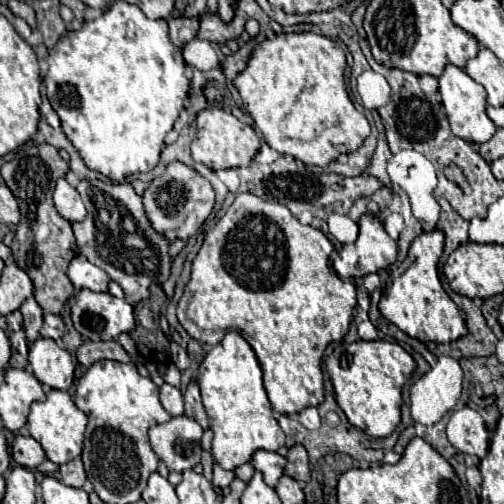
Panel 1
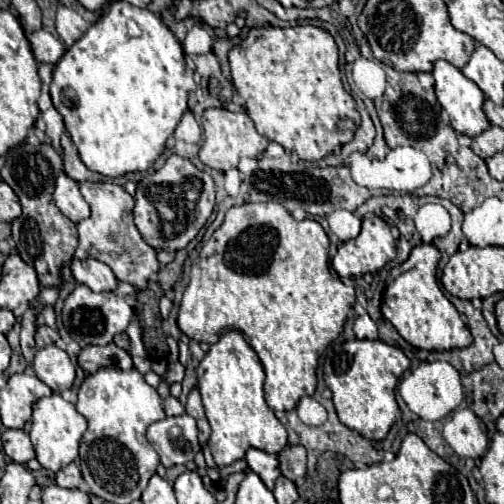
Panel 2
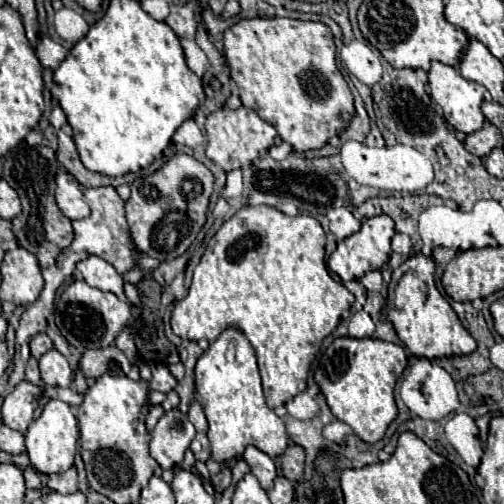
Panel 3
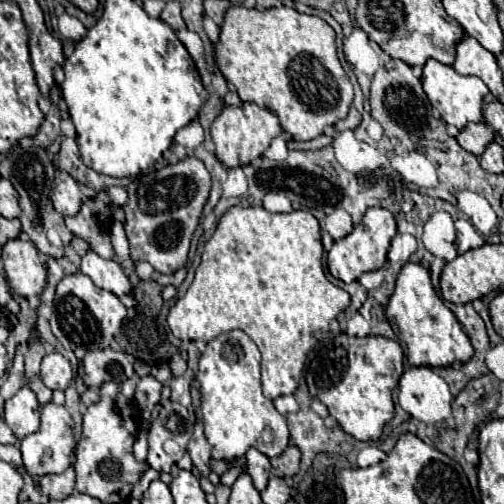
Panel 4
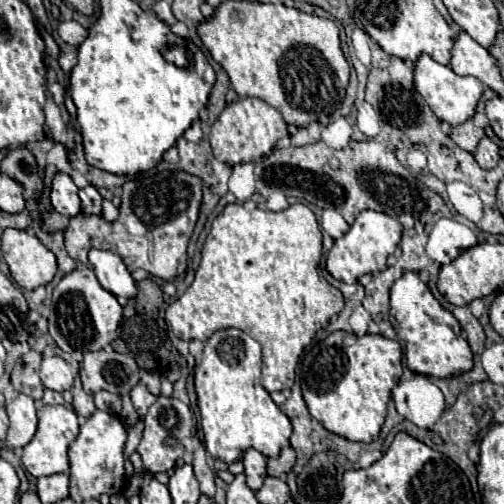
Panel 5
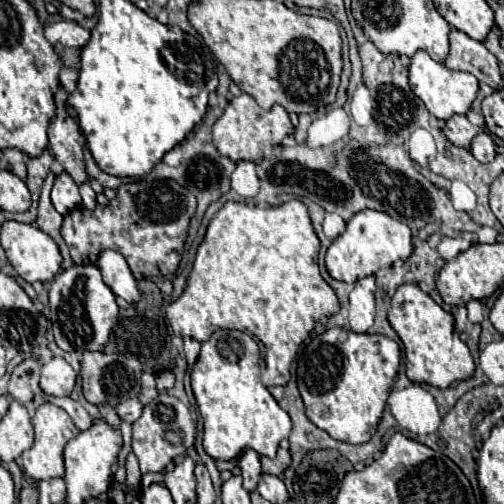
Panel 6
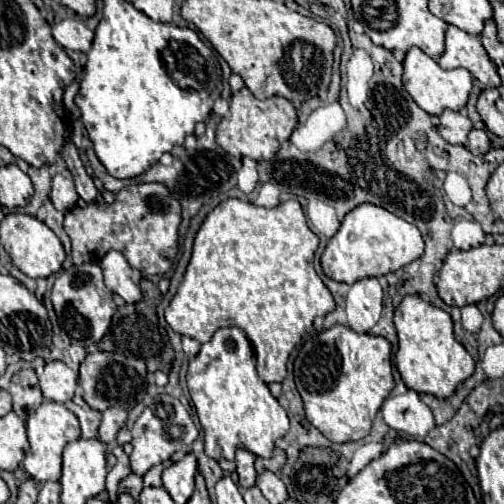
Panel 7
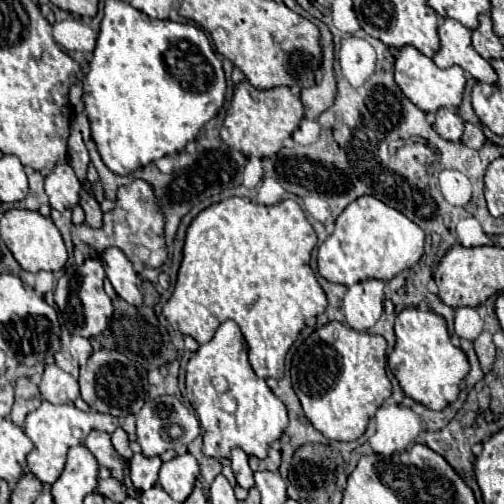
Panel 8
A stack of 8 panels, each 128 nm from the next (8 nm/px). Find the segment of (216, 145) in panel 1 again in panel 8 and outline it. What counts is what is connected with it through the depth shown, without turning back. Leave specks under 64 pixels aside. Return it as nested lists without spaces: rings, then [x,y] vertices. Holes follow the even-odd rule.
[[[242,80],[234,88],[234,96],[220,130],[220,138],[228,148],[238,150],[244,156],[270,158],[282,148],[282,142],[292,136],[302,118],[304,118],[302,100],[294,96],[288,88],[280,86],[272,90],[256,90],[248,80]]]

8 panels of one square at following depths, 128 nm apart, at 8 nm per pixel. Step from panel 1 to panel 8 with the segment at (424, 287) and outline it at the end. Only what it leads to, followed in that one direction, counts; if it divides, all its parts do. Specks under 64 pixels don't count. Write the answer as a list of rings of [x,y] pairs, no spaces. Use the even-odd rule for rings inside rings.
[[[408,306],[396,316],[394,332],[396,346],[388,356],[388,368],[398,378],[404,394],[432,410],[442,410],[454,402],[460,392],[460,382],[470,370],[470,364],[462,348],[452,344],[446,320],[432,310]]]

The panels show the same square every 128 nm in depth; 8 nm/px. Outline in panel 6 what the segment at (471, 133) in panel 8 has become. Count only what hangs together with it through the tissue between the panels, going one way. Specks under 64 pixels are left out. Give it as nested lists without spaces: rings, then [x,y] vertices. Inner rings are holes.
[[[482,132],[482,134],[478,134],[478,136],[474,138],[470,152],[474,154],[474,158],[476,158],[478,162],[492,162],[494,156],[496,156],[494,140],[492,140],[486,132]]]

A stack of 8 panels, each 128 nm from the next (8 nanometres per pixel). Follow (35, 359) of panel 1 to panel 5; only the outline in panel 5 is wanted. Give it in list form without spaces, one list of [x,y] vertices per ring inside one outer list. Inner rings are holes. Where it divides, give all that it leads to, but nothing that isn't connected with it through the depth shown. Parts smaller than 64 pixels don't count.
[[[52,356],[52,358],[44,358],[42,366],[40,366],[40,380],[46,388],[56,390],[56,392],[64,392],[72,388],[74,382],[74,372],[70,370],[68,362],[60,356]]]

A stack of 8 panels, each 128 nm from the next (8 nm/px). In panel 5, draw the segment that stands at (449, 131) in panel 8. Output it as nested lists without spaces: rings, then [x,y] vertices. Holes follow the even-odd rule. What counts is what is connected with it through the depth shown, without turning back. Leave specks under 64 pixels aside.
[[[466,120],[464,124],[460,124],[460,126],[456,126],[456,128],[452,130],[450,138],[452,138],[460,148],[464,148],[466,152],[474,152],[476,146],[478,146],[478,142],[484,138],[484,130],[478,128],[478,126],[474,126],[472,120]]]

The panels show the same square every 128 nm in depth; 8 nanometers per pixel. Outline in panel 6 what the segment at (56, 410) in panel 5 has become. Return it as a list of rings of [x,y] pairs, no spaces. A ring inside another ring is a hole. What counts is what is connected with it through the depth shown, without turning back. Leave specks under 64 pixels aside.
[[[46,402],[42,404],[34,418],[34,428],[36,428],[36,438],[34,438],[34,444],[32,448],[28,448],[24,454],[22,454],[22,468],[24,472],[34,478],[34,480],[50,480],[50,478],[60,478],[64,476],[64,458],[62,458],[62,450],[66,446],[68,440],[72,440],[74,436],[78,436],[78,428],[74,426],[72,418],[66,414],[66,410]]]

